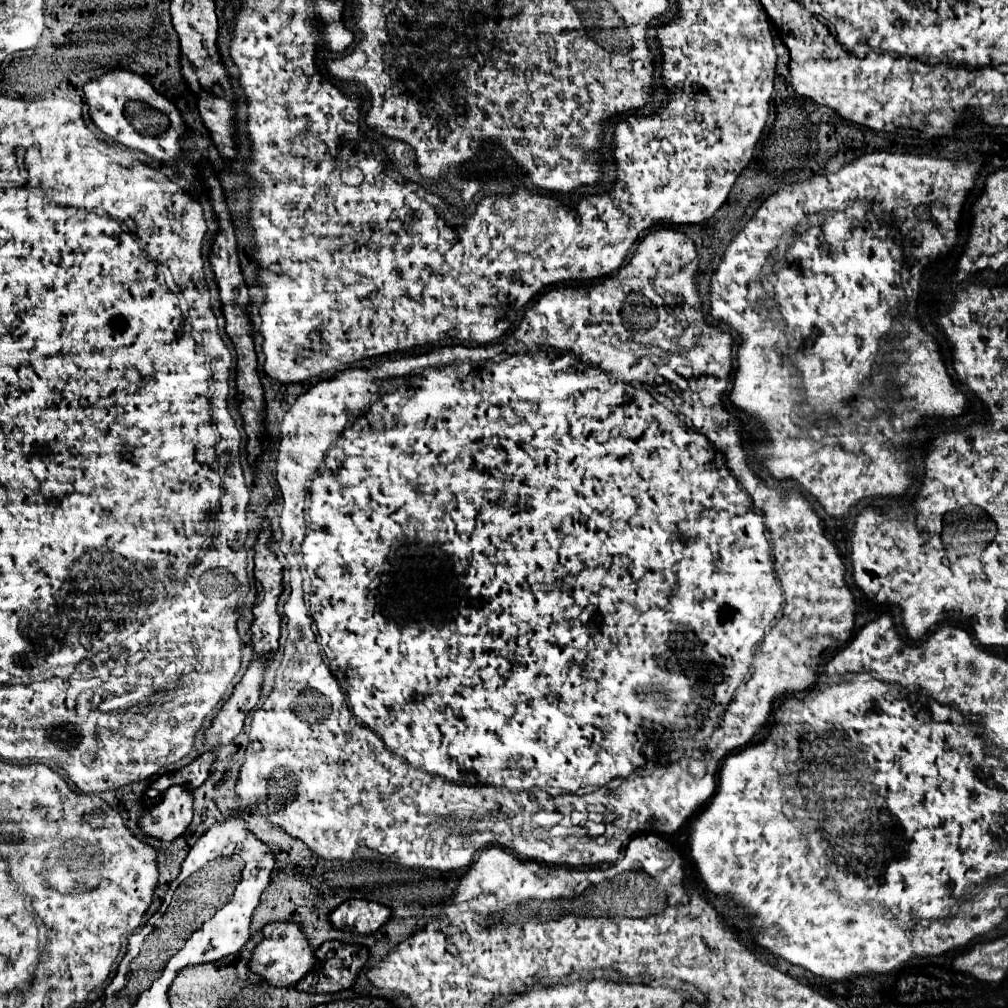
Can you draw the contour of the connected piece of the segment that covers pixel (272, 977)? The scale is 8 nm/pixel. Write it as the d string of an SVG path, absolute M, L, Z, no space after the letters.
M273 922L263 928L263 942L253 950L253 958L249 962L251 970L263 976L273 986L293 986L297 984L309 970L315 966L315 952L305 938L303 926L297 922Z

